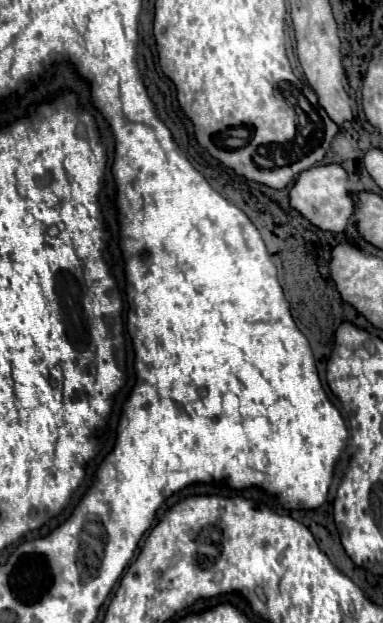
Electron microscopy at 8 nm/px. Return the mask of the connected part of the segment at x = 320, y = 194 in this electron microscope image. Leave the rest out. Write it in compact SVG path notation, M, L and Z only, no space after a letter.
M326 164L326 166L314 166L300 174L300 178L290 190L290 204L318 228L328 232L344 232L348 220L354 214L352 194L354 190L350 188L346 168L340 164Z

